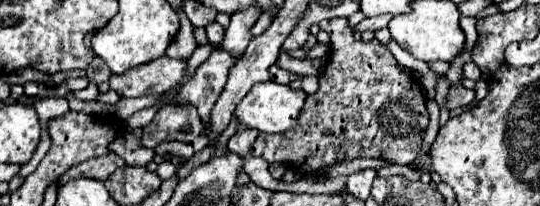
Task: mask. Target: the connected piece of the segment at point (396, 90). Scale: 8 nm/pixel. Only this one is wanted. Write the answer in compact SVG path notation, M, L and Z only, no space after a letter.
M327 19L319 27L331 35L331 57L319 75L319 91L305 101L299 125L287 133L261 133L251 155L281 165L293 165L301 173L327 173L329 167L357 157L387 159L409 165L423 145L429 113L419 81L397 69L391 51L377 39L355 39L347 19Z

